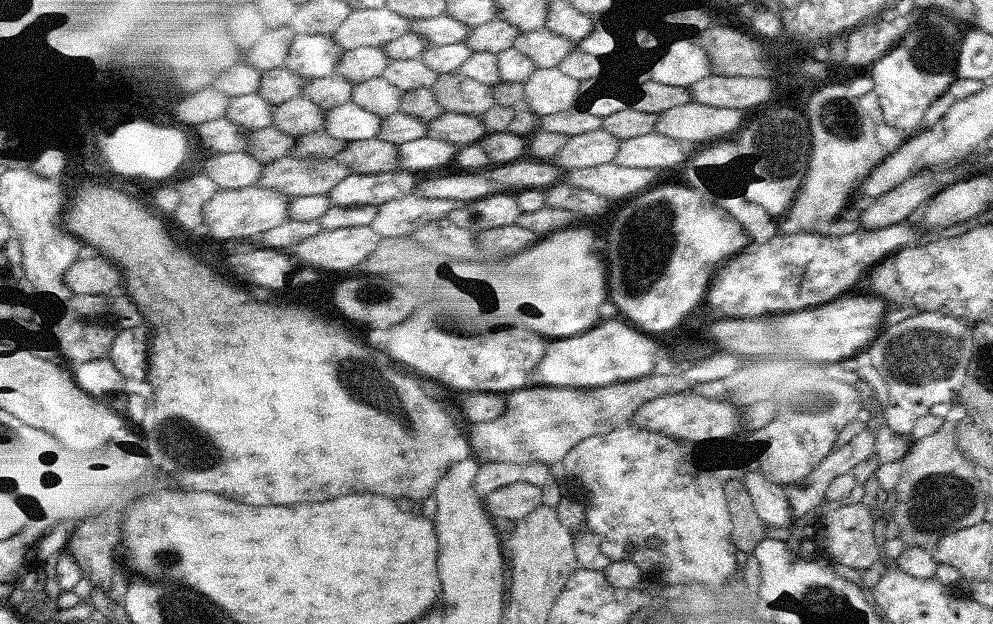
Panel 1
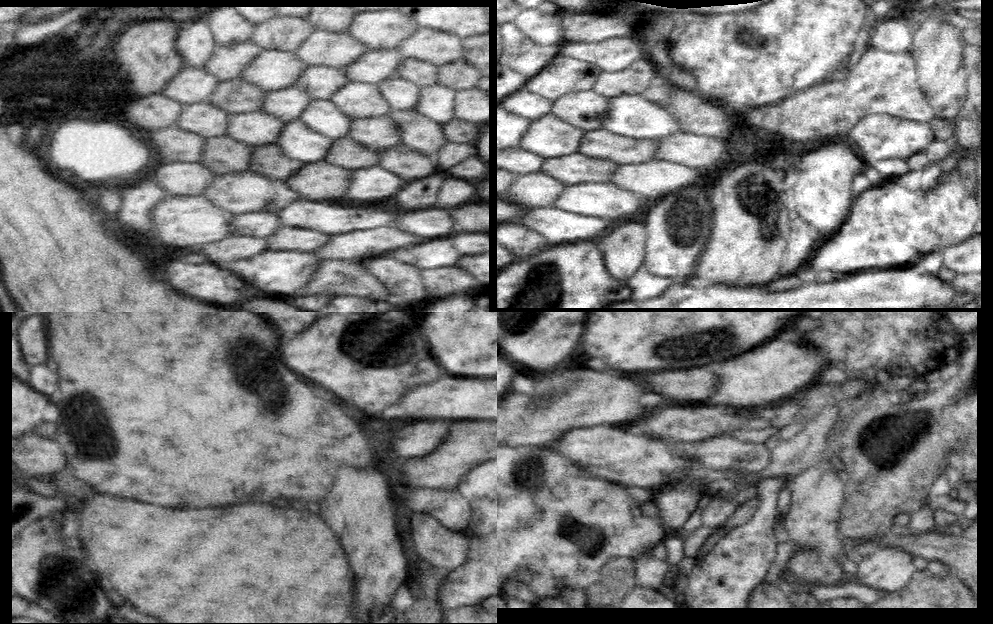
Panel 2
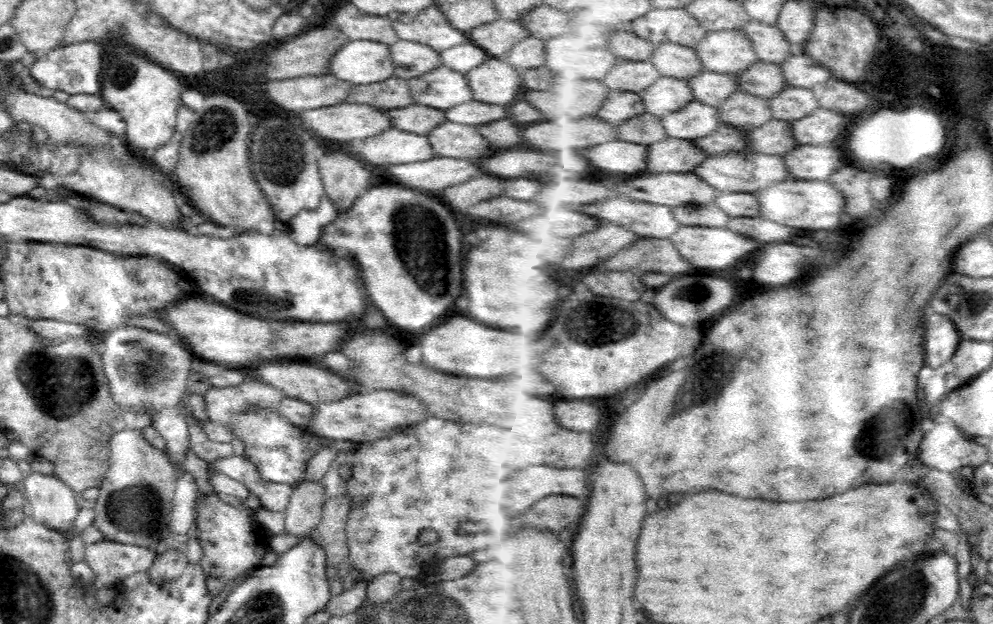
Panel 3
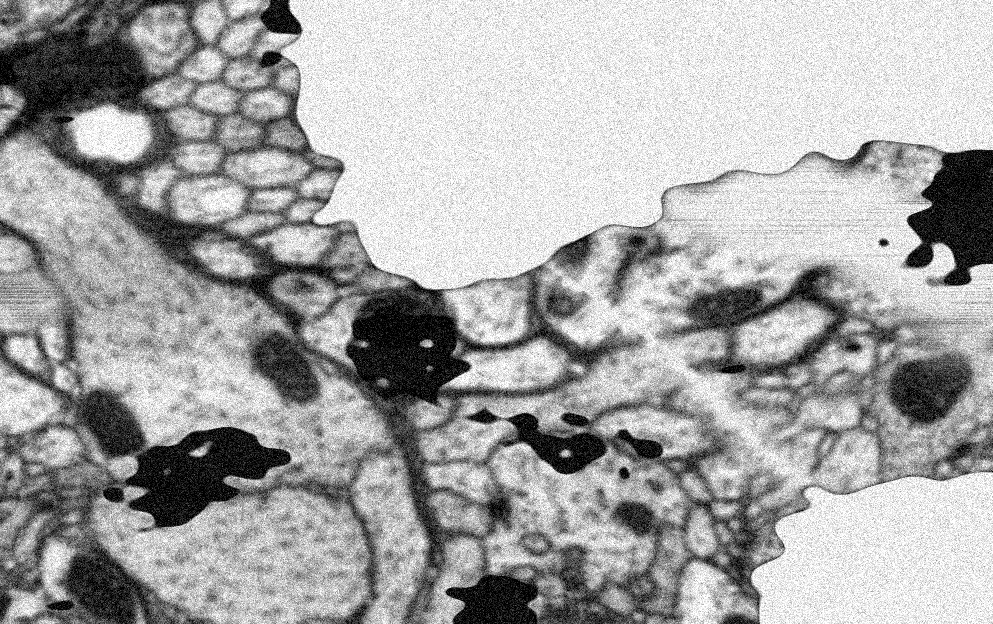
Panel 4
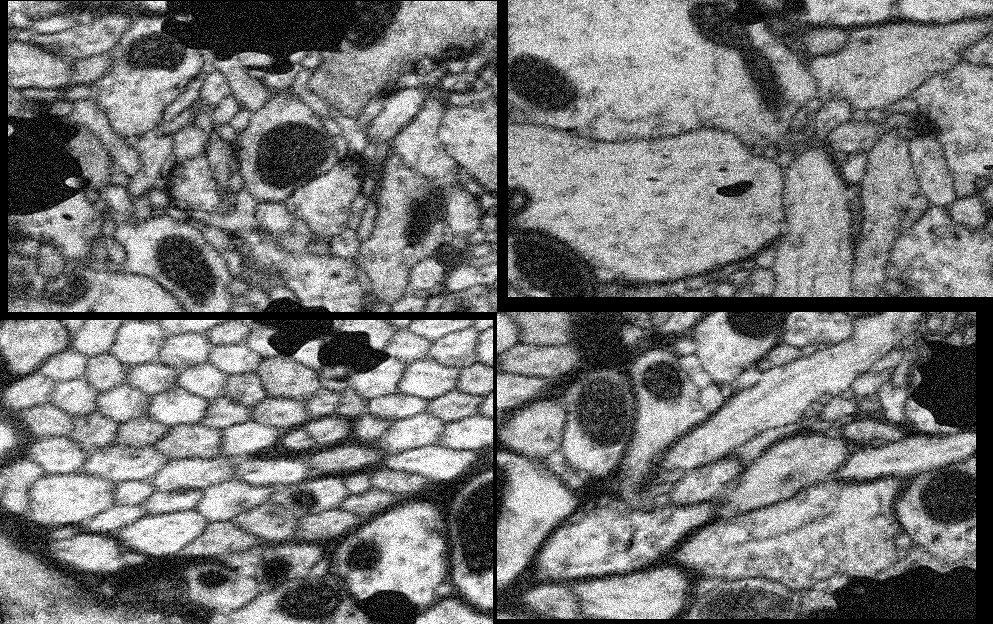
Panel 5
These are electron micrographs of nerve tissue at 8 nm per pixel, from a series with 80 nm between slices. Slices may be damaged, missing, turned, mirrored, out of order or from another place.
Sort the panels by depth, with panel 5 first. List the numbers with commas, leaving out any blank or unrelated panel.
5, 1, 3, 4, 2

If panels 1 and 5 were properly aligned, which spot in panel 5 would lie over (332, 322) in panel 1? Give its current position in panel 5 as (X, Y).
(168, 605)

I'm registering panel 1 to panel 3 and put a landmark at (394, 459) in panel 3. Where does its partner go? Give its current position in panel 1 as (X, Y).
(682, 462)

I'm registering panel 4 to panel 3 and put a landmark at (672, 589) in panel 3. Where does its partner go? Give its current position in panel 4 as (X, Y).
(326, 585)

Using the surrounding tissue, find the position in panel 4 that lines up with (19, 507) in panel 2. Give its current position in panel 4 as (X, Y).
(45, 504)

